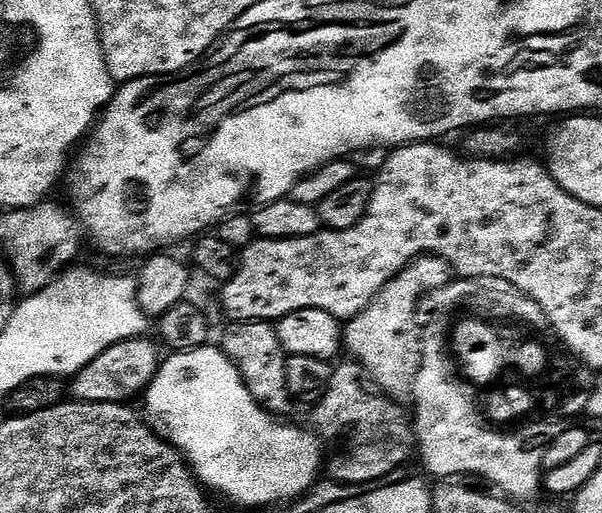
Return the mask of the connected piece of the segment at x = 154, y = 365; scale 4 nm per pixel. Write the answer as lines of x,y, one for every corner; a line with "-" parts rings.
142,335
120,341
107,347
103,355
91,359
87,367
73,374
72,396
78,401
94,401
95,403
129,403
132,402
132,397
140,398
155,379
163,360
162,354
157,354
158,342
148,341
147,338
148,336

